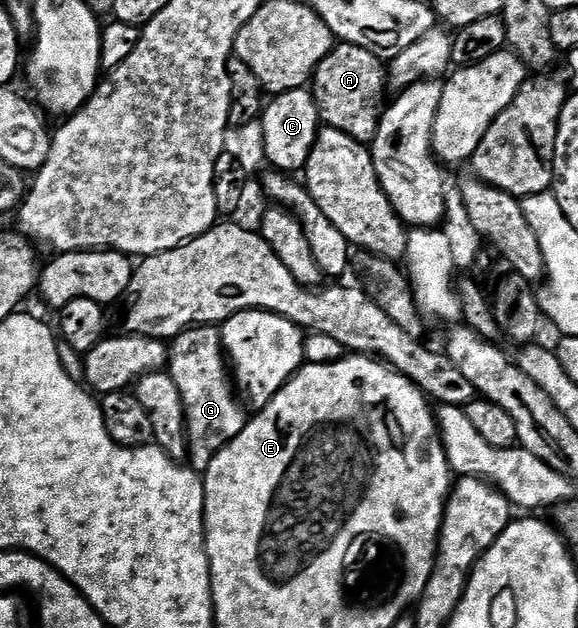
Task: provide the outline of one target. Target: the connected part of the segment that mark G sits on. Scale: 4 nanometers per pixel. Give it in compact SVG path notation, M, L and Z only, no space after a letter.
M216 326L191 327L168 344L167 370L183 397L185 406L185 437L189 440L188 466L198 473L211 465L215 453L223 449L247 422L247 411L235 394L235 383L227 366L221 332Z

